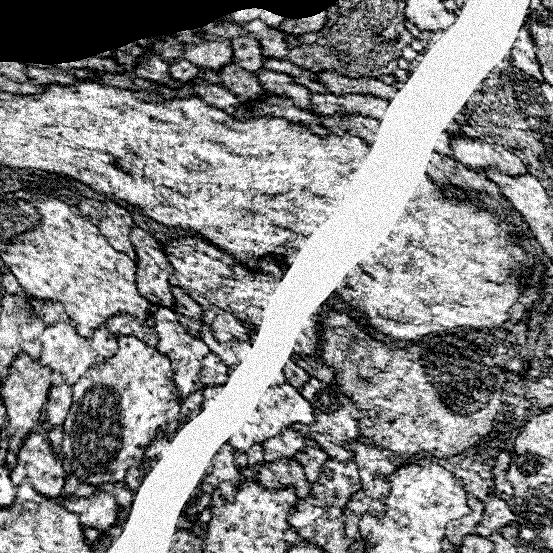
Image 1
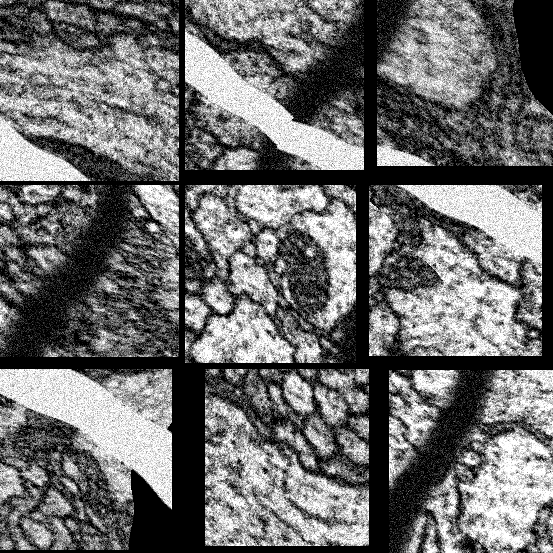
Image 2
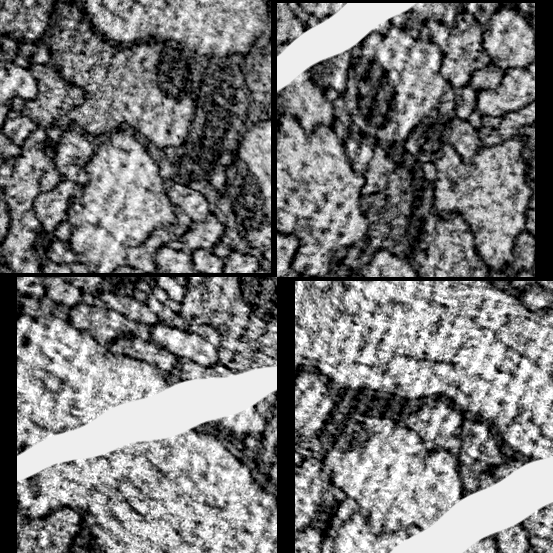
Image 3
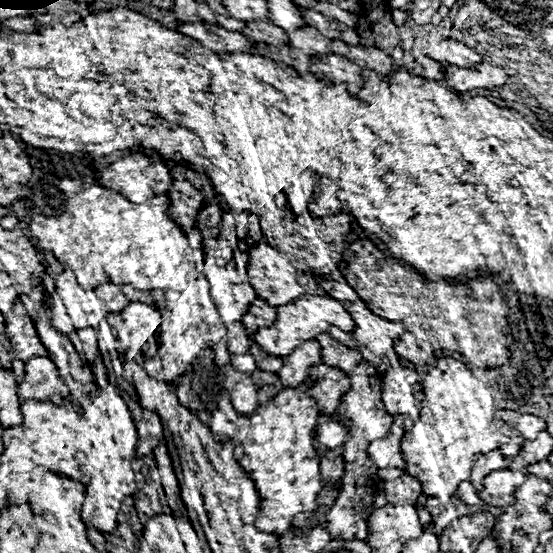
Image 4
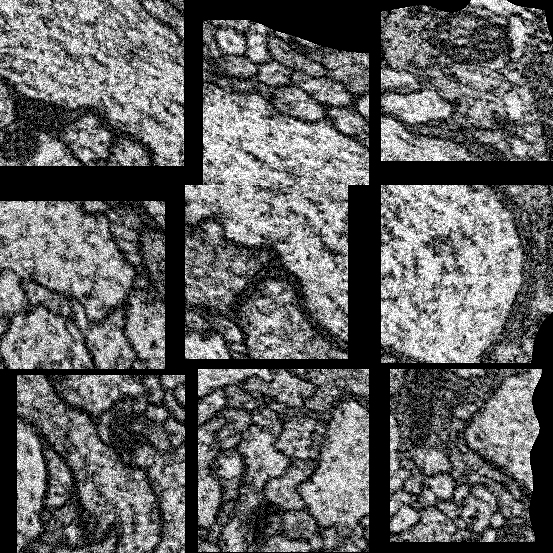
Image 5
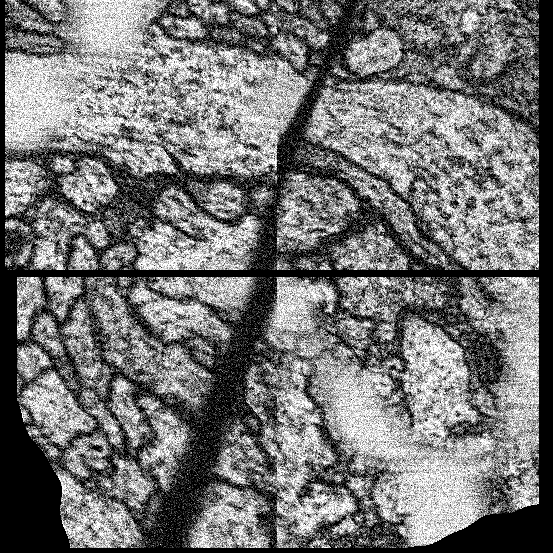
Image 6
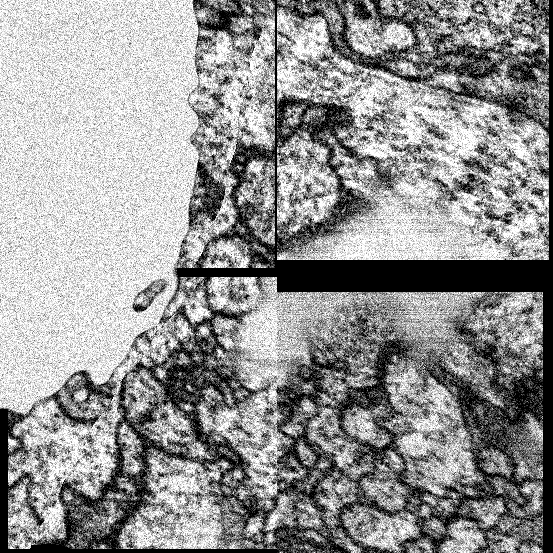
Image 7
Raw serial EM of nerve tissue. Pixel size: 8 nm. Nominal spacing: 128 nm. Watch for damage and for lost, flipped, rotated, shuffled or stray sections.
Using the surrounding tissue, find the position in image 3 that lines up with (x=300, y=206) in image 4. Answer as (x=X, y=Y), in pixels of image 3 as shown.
(x=27, y=505)

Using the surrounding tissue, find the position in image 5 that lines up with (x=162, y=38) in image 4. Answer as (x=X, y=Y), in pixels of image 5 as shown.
(x=153, y=21)

